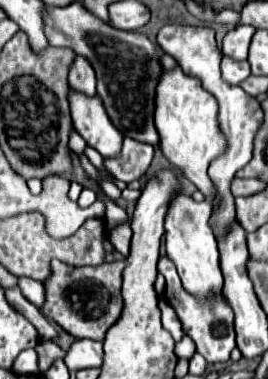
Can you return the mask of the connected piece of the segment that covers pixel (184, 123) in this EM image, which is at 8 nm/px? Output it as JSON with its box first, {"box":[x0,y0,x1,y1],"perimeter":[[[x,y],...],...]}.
{"box":[153,66,225,200],"perimeter":[[[175,66],[173,70],[165,70],[165,74],[161,74],[153,120],[159,132],[159,146],[163,156],[177,170],[181,170],[181,174],[191,180],[207,200],[213,200],[215,188],[209,180],[207,168],[209,162],[225,150],[225,136],[217,126],[217,100],[201,86],[197,76],[189,76],[179,66]]]}

